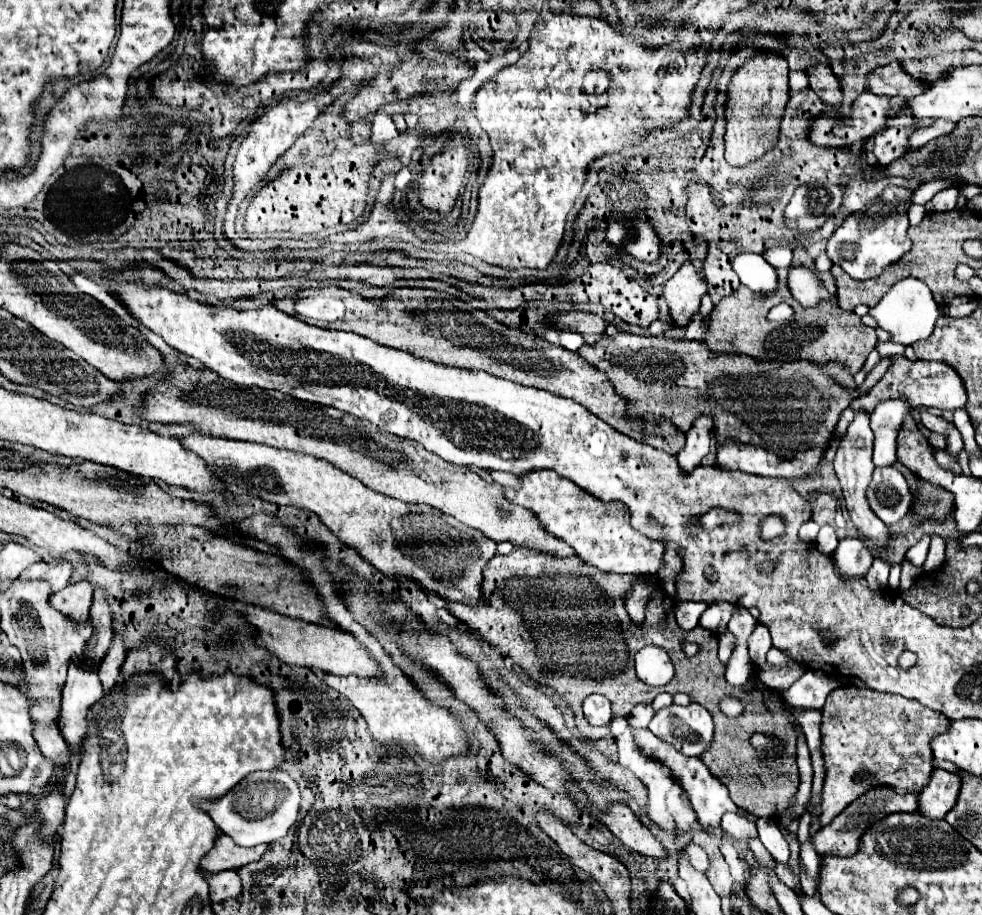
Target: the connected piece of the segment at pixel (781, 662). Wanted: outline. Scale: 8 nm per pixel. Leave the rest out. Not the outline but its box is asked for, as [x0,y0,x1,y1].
[767,648,793,668]

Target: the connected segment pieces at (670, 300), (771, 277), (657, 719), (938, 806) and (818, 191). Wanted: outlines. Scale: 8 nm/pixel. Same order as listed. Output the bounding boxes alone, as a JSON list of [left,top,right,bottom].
[[663,262,707,328],[733,254,777,296],[649,702,715,756],[917,768,961,820],[785,184,843,232]]

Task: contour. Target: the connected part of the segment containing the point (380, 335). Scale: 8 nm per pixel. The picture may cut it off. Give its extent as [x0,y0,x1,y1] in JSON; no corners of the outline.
[307,286,685,454]

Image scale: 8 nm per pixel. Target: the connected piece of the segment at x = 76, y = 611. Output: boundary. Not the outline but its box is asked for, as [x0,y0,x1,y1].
[51,580,93,620]

